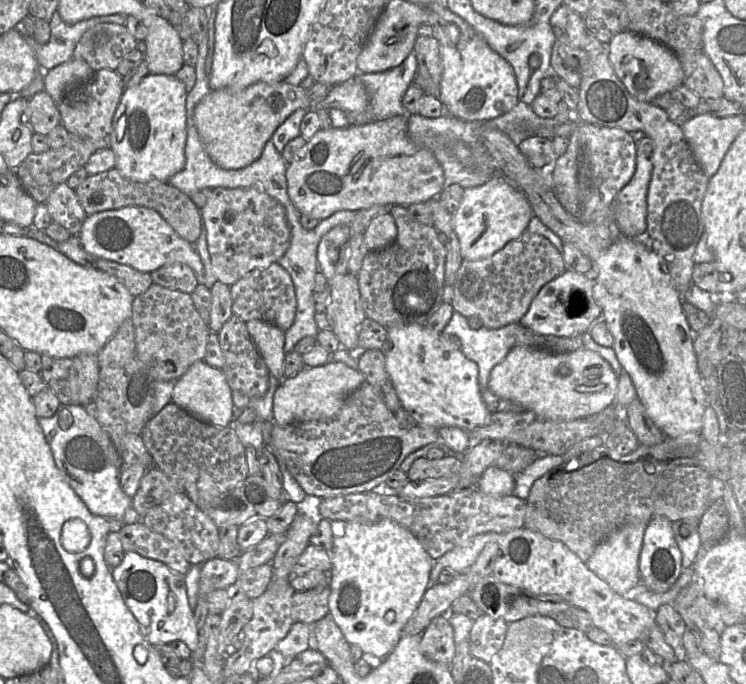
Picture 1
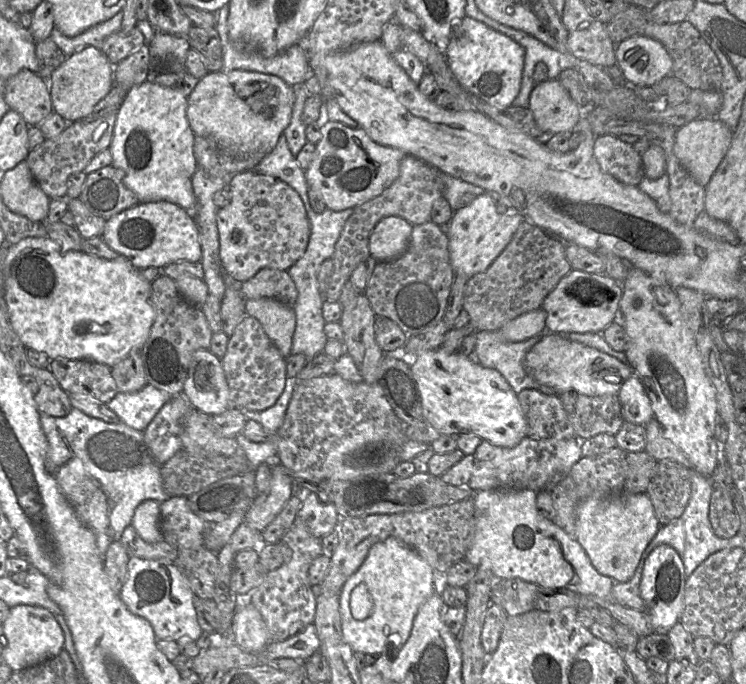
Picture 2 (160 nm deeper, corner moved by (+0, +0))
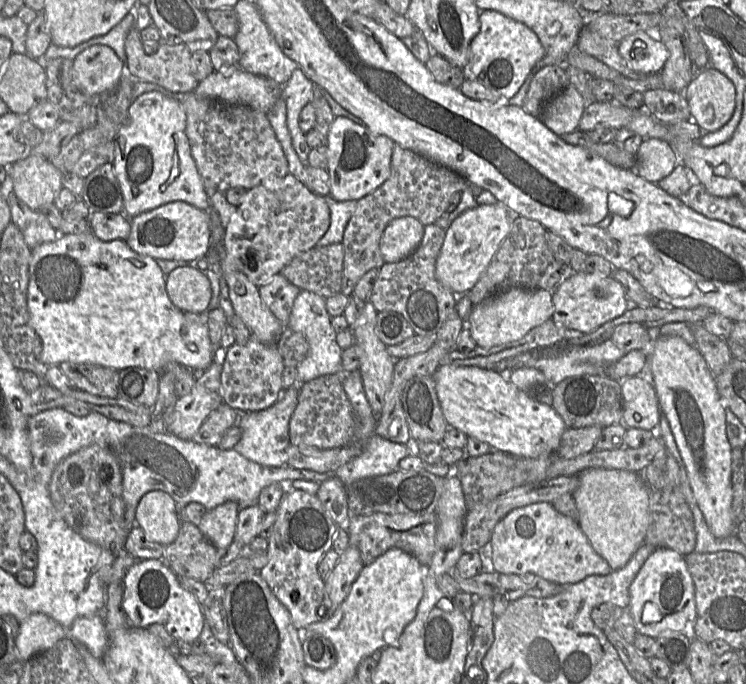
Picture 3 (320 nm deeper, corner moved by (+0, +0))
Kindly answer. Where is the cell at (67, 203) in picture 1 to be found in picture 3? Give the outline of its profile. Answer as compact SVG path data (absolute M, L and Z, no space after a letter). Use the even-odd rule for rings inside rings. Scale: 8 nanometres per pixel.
M93 212L88 216L91 231L103 241L126 240L131 232L131 222L124 212Z

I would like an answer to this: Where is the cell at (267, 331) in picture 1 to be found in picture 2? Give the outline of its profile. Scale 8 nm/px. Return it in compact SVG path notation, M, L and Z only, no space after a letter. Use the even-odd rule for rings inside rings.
M259 298L246 300L245 312L260 322L267 336L285 358L291 354L296 326L294 307L277 299Z

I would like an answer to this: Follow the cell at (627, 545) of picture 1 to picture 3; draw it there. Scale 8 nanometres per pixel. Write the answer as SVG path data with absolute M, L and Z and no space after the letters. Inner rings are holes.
M586 469L578 474L579 486L572 493L579 514L578 525L591 546L607 561L612 571L624 567L644 544L650 524L649 493L638 473L626 470Z

